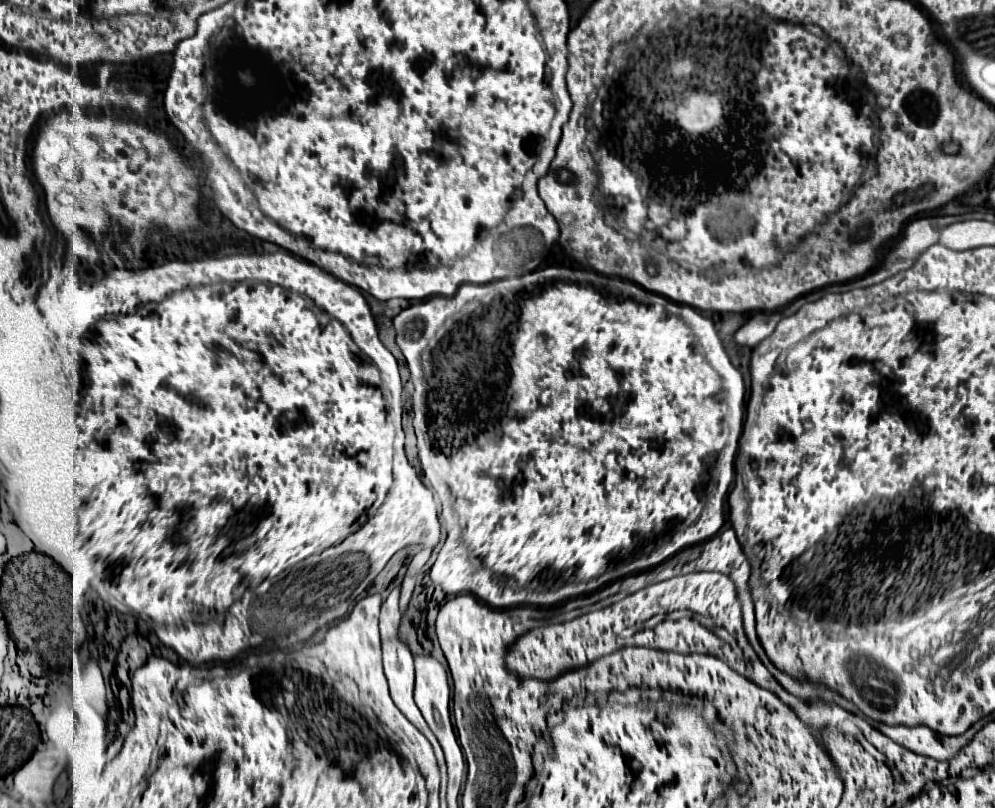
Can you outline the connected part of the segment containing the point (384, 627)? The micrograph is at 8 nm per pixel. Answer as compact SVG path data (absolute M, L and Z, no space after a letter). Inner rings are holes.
M400 586L394 588L382 604L382 612L380 612L380 634L382 634L382 638L392 638L398 634L398 624L402 618L400 608L398 608L398 600L400 600Z

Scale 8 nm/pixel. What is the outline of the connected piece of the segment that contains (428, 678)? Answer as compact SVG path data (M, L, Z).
M420 654L414 656L416 662L416 688L414 688L414 700L424 716L424 720L428 722L430 730L436 734L438 742L442 744L444 756L446 756L446 764L448 764L448 782L452 782L452 786L460 786L460 782L464 782L466 776L466 760L464 760L464 752L462 746L454 734L454 728L450 724L450 686L448 686L448 674L444 670L444 666L432 656L432 654Z

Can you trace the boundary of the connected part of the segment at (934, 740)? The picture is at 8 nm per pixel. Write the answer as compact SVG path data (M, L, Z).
M868 720L876 730L898 742L900 746L922 754L930 756L934 760L948 760L948 736L940 736L928 726L888 726L884 722L872 722Z

